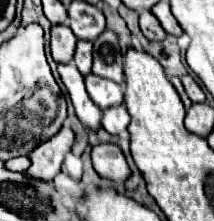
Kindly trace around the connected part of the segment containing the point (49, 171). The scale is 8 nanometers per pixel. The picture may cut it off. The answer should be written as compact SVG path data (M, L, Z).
M61 128L59 134L55 134L47 142L39 144L31 152L31 168L27 170L27 174L37 176L39 180L53 180L53 176L61 168L63 156L69 152L71 144L73 144L71 128Z

